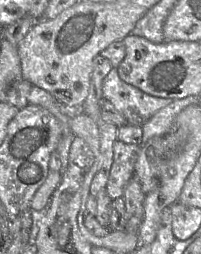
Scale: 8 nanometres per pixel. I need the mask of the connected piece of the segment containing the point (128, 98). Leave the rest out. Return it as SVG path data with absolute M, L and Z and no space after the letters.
M112 68L103 81L103 98L113 104L127 120L128 125L143 127L158 111L174 100L158 98L125 83L117 69Z

